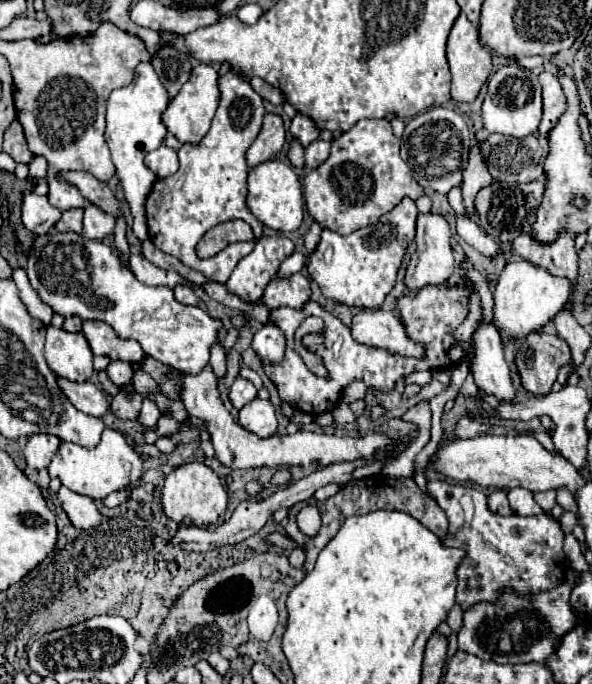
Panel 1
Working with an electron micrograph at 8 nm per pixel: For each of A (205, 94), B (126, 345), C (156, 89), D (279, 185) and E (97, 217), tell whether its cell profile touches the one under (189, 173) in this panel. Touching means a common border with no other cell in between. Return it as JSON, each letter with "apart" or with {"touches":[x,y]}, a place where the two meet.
{"A":{"touches":[213,117]},"B":"apart","C":{"touches":[145,209]},"D":{"touches":[246,202]},"E":"apart"}

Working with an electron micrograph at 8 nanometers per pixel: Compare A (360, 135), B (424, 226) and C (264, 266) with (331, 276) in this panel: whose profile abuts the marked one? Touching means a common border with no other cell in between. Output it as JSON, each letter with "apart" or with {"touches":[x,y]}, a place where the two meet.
{"A":{"touches":[374,222]},"B":{"touches":[415,226]},"C":"apart"}

